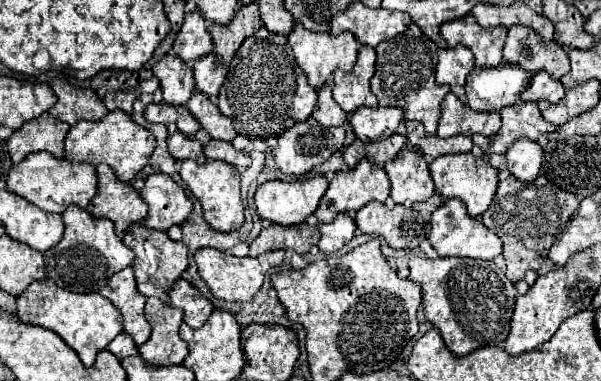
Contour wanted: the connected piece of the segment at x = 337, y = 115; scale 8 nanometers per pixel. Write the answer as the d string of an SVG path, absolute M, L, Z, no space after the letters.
M325 83L319 89L319 99L313 109L313 117L325 127L341 127L347 121L347 113L335 103L331 91L333 91L333 83Z

